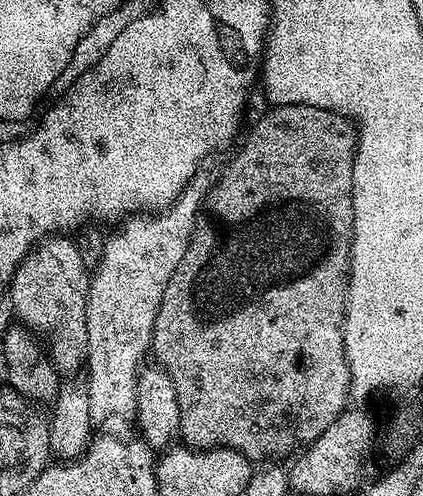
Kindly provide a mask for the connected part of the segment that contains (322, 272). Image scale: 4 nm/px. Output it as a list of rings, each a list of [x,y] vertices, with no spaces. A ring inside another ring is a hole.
[[[275,105],[267,108],[267,110],[267,113],[251,127],[250,134],[247,135],[246,142],[242,145],[242,154],[239,157],[232,158],[230,166],[223,171],[222,181],[215,180],[213,182],[204,205],[208,213],[210,209],[211,215],[214,216],[214,238],[211,239],[206,253],[204,250],[198,249],[197,244],[191,243],[184,255],[184,259],[180,263],[180,267],[176,267],[172,279],[168,279],[168,287],[164,291],[164,299],[160,303],[160,311],[156,315],[154,340],[152,342],[152,357],[155,357],[153,360],[171,377],[171,381],[175,385],[176,397],[179,400],[179,434],[181,440],[186,440],[183,442],[189,448],[197,450],[216,449],[219,447],[235,449],[240,451],[251,463],[273,462],[270,461],[273,457],[282,457],[285,453],[292,452],[294,448],[297,450],[299,447],[316,440],[320,435],[324,435],[324,431],[328,431],[330,424],[347,408],[348,402],[346,400],[351,400],[352,397],[350,392],[350,372],[348,371],[348,361],[344,351],[342,320],[346,317],[346,289],[350,285],[350,248],[354,238],[354,184],[352,183],[352,171],[354,170],[354,150],[358,148],[358,134],[355,126],[347,118],[341,117],[339,113],[333,113],[330,109],[308,107],[307,105]]]

